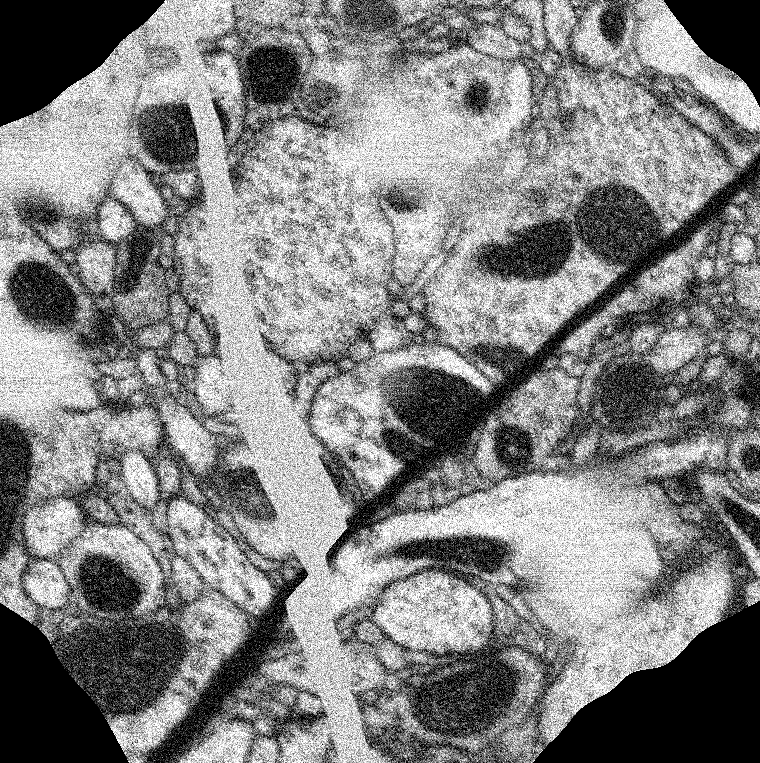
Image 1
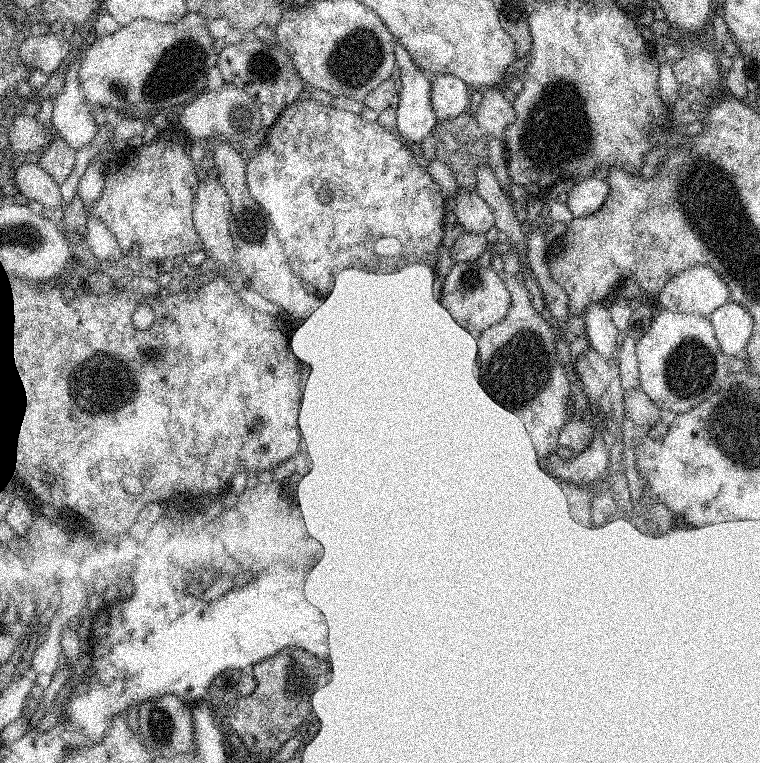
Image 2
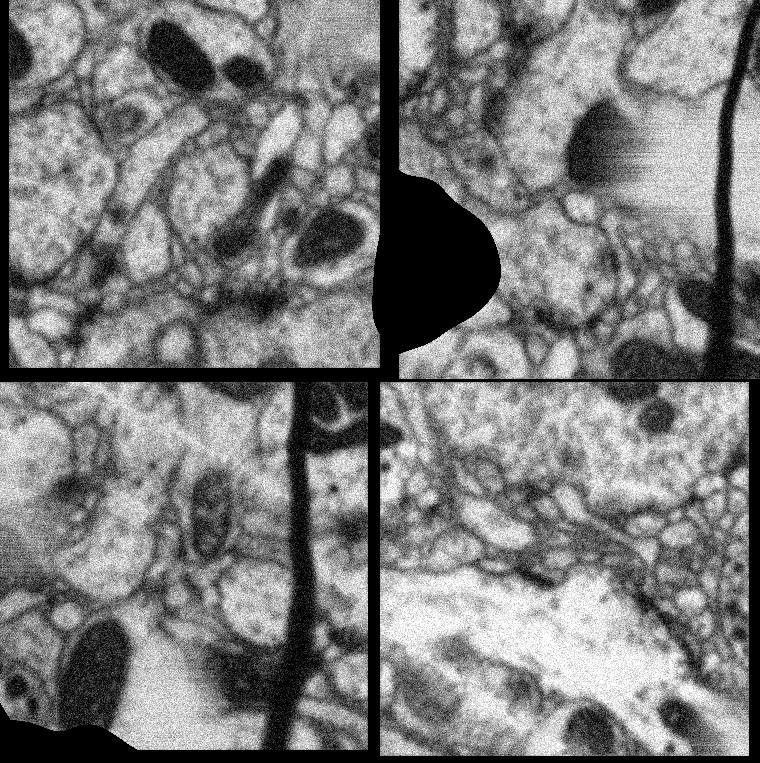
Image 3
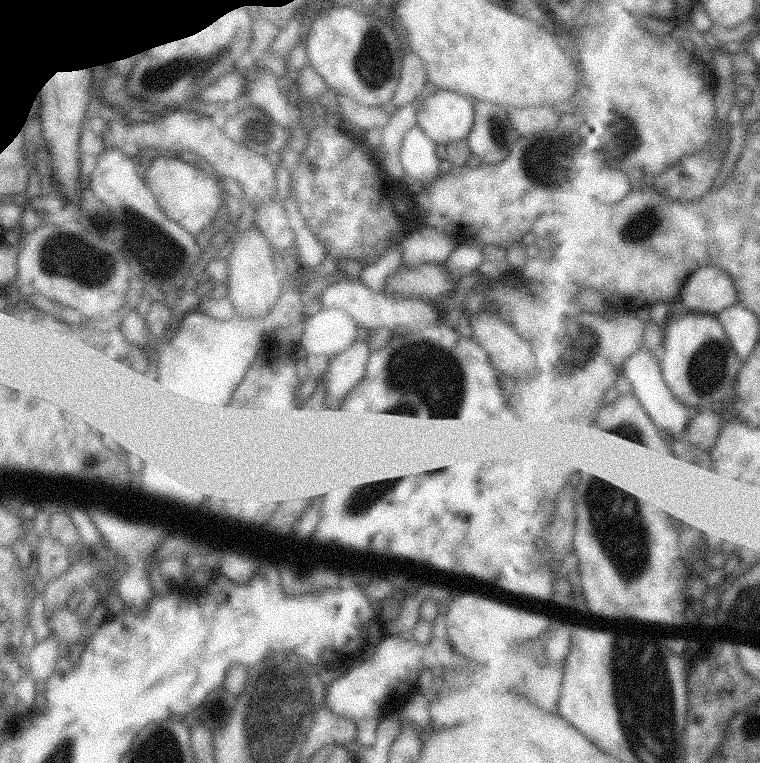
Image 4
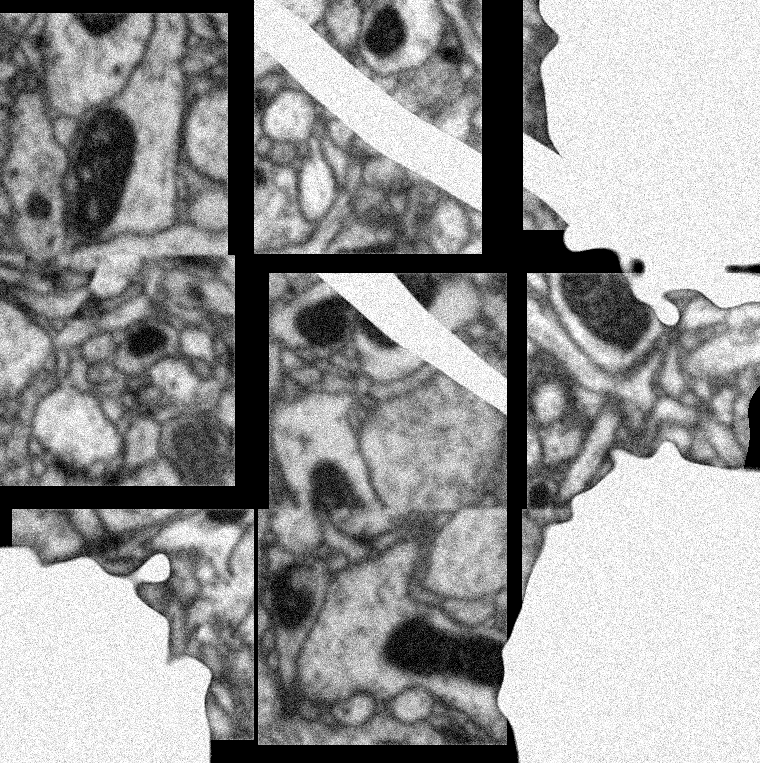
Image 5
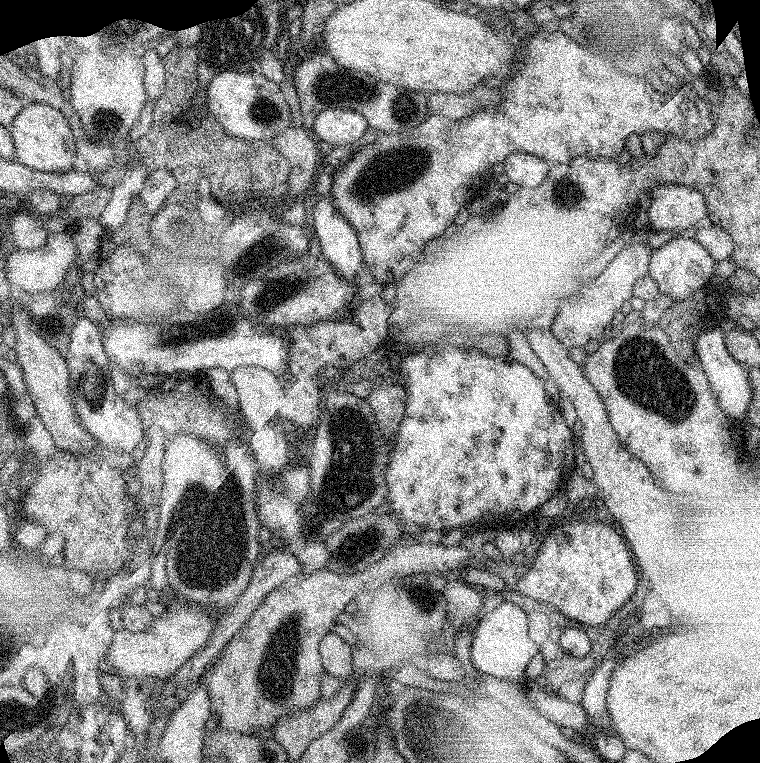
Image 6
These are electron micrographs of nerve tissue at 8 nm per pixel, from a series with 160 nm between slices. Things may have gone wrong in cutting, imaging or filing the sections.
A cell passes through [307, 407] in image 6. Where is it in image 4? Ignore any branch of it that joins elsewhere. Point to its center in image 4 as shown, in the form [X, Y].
[254, 282]

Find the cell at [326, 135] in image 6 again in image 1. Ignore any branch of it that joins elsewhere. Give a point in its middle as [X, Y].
[116, 224]

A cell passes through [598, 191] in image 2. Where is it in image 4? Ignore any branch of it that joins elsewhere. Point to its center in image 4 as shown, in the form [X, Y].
[605, 186]

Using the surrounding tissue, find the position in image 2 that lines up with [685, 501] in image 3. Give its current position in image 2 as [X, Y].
[44, 505]

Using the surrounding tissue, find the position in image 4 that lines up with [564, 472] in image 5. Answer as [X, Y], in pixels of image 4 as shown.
[194, 690]

